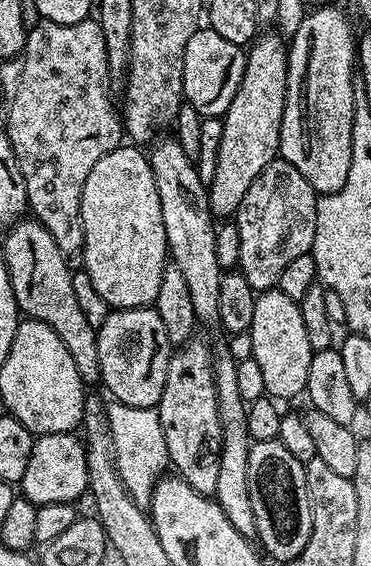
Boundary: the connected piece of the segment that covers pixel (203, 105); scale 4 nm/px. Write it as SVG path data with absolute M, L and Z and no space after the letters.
M201 29L190 37L186 44L184 58L184 94L187 106L194 108L201 117L222 117L230 109L230 101L234 101L234 93L238 93L238 85L242 81L246 51L244 47L234 45L234 41L226 41L219 33L211 29Z

